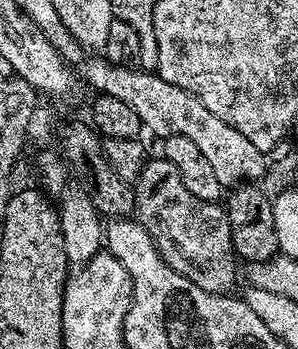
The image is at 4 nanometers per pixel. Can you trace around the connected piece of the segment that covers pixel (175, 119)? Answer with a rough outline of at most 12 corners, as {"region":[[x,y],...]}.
{"region":[[89,56],[94,91],[161,140],[187,136],[222,188],[261,180],[266,151],[155,72]]}

